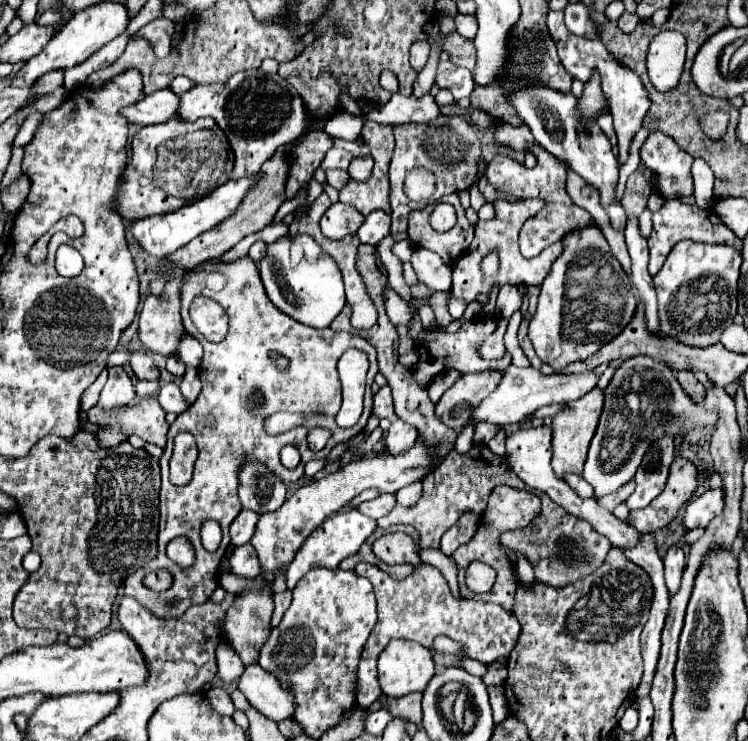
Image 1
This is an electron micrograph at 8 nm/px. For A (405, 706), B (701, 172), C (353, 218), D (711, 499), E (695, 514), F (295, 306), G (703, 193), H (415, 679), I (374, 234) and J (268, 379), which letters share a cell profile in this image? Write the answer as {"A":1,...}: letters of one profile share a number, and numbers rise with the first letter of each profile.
{"A":1,"B":2,"C":3,"D":4,"E":4,"F":5,"G":2,"H":6,"I":7,"J":8}

